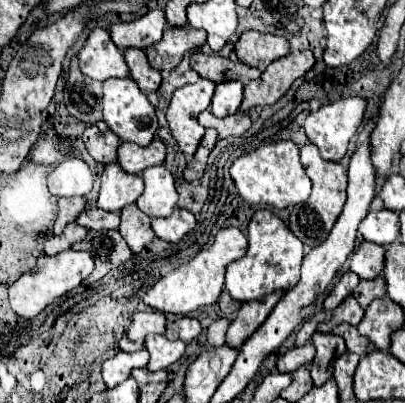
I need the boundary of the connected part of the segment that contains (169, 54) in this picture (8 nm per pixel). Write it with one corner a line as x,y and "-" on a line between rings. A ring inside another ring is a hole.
179,26
179,28
165,28
163,38
151,46
145,48
145,54
149,58
149,64
155,70
173,70
185,52
199,50
205,44
207,36
203,30
191,28
191,26

